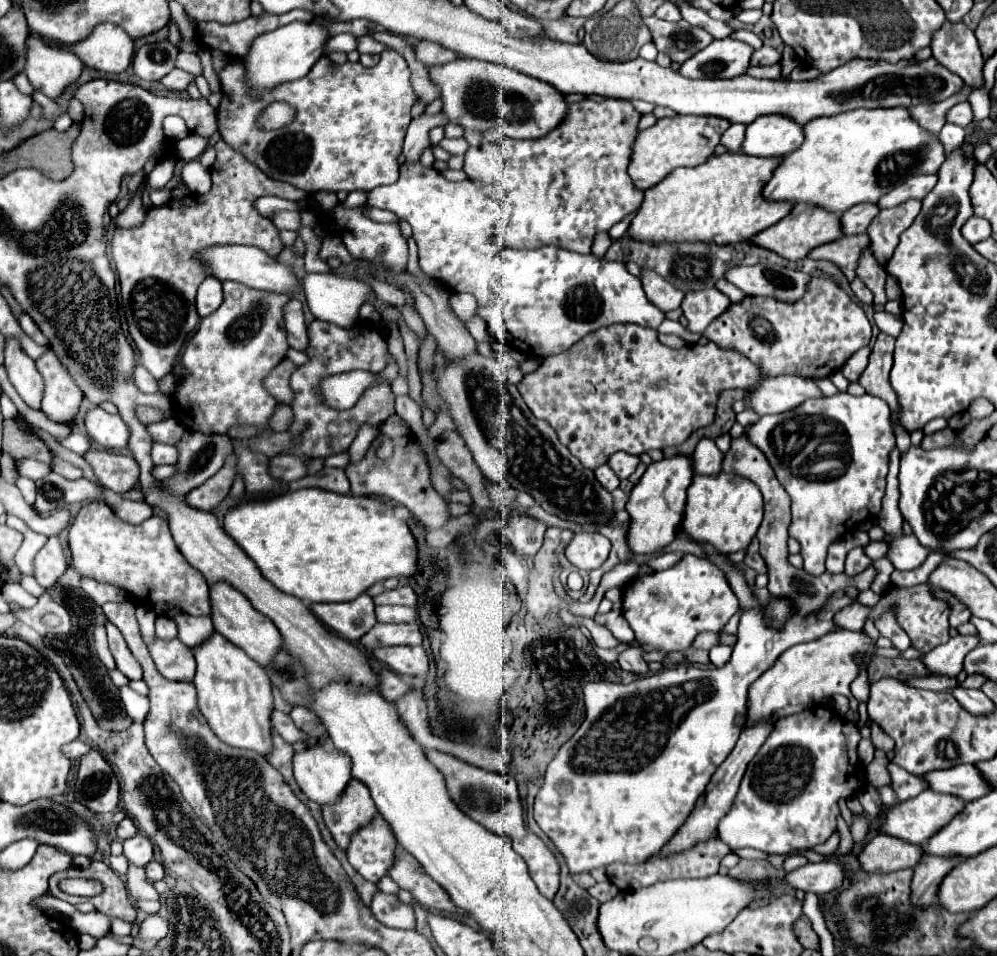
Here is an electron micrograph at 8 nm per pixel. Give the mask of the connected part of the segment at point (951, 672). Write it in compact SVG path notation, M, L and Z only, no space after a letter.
M954 636L946 644L936 646L932 652L926 654L924 664L932 668L932 674L946 674L946 676L958 676L962 670L964 656L974 650L980 644L978 636Z

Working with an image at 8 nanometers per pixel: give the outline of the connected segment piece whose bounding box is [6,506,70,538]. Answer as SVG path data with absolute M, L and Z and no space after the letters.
M31 506L30 508L8 508L6 512L21 518L30 530L44 534L48 538L58 536L70 522L70 513L66 510L58 511L45 518L36 513Z

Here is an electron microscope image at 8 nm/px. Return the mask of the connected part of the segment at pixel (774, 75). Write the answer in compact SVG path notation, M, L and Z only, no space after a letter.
M780 62L774 64L774 66L760 66L760 68L754 68L750 66L748 68L748 74L754 76L754 78L768 78L768 80L778 80L782 76L782 66Z

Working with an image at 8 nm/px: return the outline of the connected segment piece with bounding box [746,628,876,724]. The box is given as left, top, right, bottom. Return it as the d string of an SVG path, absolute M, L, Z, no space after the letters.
M836 628L834 632L820 636L812 642L788 648L774 662L774 666L752 684L746 724L754 724L756 720L760 720L760 716L788 716L804 712L832 694L848 696L850 709L858 713L859 703L851 694L850 682L860 674L860 662L868 664L874 650L876 646L864 630L854 632L844 628Z

